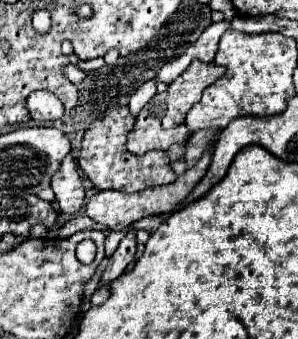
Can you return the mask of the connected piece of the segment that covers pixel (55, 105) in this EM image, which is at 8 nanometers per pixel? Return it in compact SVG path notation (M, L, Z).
M32 92L28 98L28 110L30 116L36 122L50 122L50 120L58 120L64 114L64 106L62 102L52 94L52 92Z

